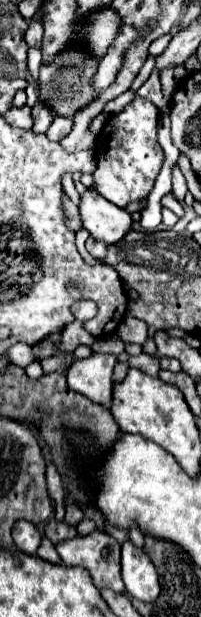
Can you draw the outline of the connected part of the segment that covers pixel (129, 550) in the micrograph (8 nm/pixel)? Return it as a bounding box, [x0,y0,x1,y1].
[122,541,160,601]

